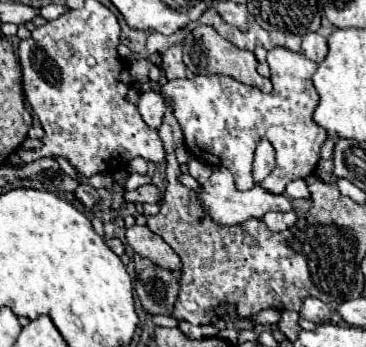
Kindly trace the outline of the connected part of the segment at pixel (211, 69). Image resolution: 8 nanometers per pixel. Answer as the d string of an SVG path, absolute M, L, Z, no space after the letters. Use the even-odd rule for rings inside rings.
M197 26L183 42L183 62L185 66L193 72L193 74L221 74L221 76L231 76L243 84L249 86L257 86L261 91L270 93L273 85L269 78L261 78L255 70L257 60L253 56L253 52L249 50L241 50L237 46L233 46L229 40L225 40L223 36L217 34L215 28L211 26ZM203 54L205 54L205 66L203 66Z

